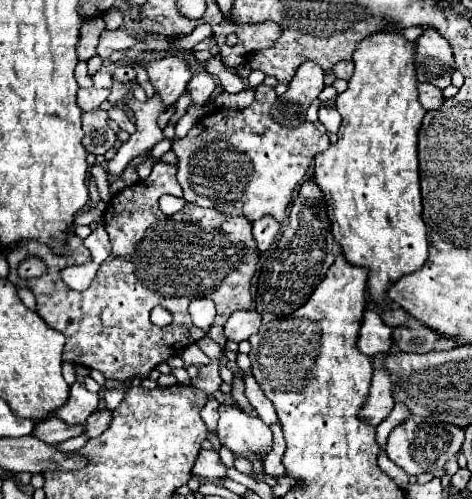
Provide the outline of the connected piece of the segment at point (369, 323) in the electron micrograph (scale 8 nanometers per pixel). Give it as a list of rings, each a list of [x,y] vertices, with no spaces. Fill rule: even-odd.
[[[365,309],[363,323],[361,323],[361,329],[359,329],[357,347],[367,357],[391,351],[391,347],[393,347],[391,333],[393,331],[381,321],[381,317],[375,311]]]

